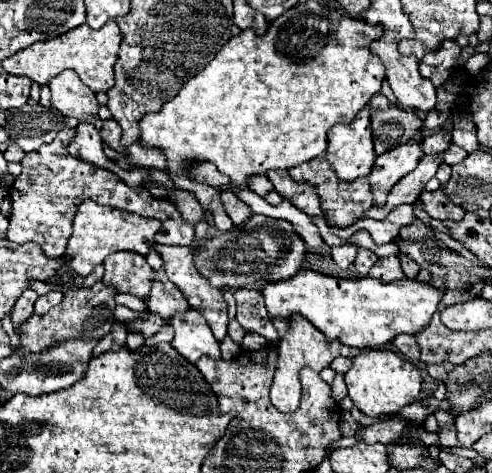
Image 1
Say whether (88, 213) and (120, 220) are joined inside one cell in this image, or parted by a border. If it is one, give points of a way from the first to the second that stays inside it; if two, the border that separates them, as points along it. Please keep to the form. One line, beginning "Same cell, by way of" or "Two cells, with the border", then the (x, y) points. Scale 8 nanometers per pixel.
Same cell, by way of (104, 219)

